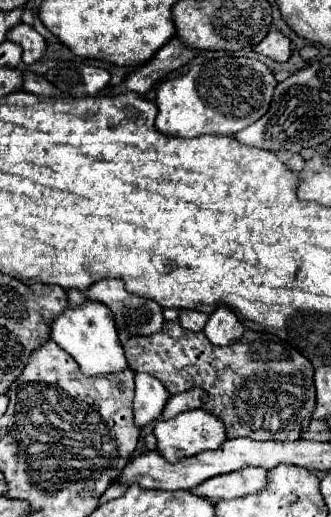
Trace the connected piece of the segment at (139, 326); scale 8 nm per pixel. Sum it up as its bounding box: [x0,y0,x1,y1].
[85,278,163,336]

